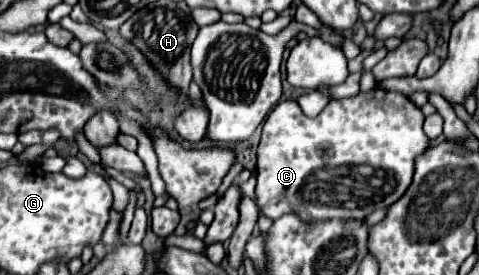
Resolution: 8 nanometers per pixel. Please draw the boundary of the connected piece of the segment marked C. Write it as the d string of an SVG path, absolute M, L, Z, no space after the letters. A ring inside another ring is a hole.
M378 88L360 92L354 98L328 102L316 118L308 118L296 100L278 102L264 122L258 146L256 204L260 214L270 220L296 214L304 224L314 224L322 220L364 220L374 210L388 208L410 186L414 158L430 146L422 122L424 114L410 98ZM340 166L370 166L374 174L326 170ZM310 200L322 208L336 208L336 214L306 214L296 210L306 206L302 202Z

